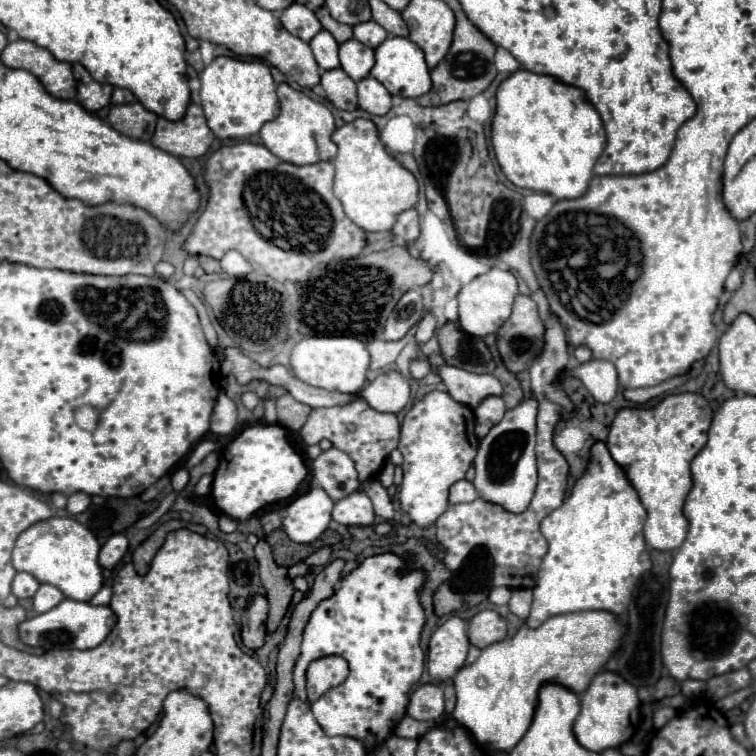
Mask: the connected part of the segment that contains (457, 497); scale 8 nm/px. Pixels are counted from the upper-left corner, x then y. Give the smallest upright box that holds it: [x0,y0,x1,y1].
[450,480,478,504]

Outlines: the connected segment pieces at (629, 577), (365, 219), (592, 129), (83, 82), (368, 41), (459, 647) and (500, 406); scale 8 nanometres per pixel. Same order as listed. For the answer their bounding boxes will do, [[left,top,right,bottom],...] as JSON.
[[526,440,652,628],[332,118,418,232],[490,68,606,200],[72,64,114,112],[354,20,388,48],[428,616,470,682],[476,396,506,438]]

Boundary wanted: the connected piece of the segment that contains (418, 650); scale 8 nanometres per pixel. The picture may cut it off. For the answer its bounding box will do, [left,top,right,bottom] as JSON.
[294,552,426,752]

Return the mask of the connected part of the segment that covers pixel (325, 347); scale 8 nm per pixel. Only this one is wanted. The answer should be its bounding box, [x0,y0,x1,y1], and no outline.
[290,336,384,394]

